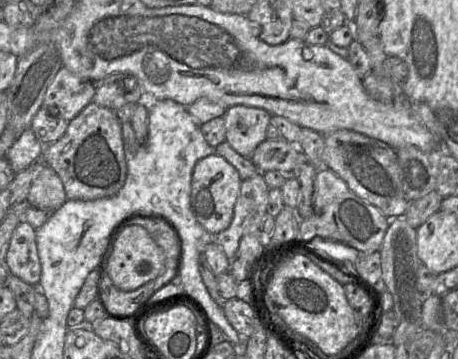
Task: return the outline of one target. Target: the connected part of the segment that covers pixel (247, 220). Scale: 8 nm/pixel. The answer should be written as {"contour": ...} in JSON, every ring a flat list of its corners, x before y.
{"contour":[[260,171,242,181,230,226,214,236,214,241,222,247,229,259,236,254,244,235,261,233,267,215,269,189]]}

